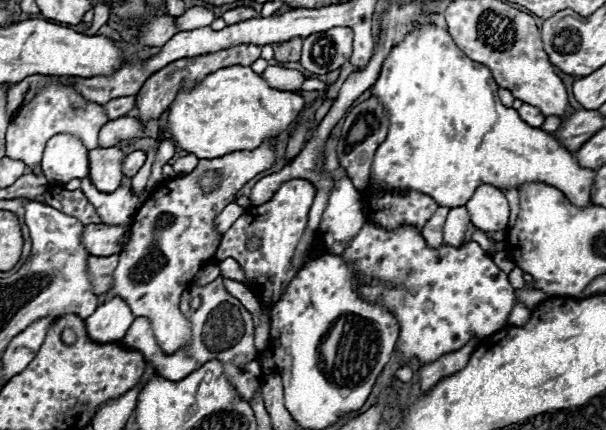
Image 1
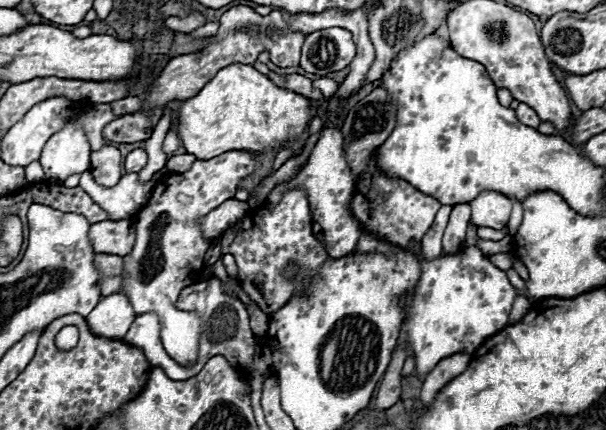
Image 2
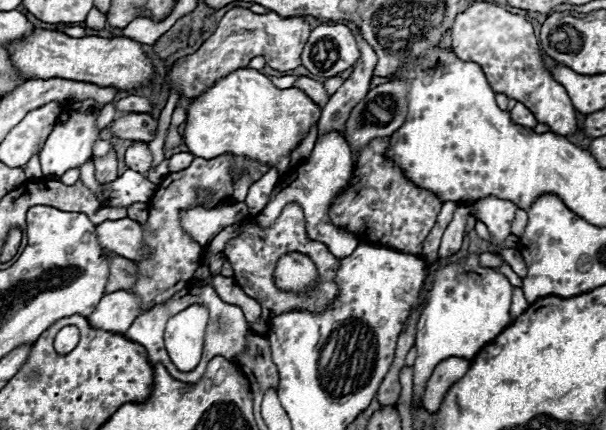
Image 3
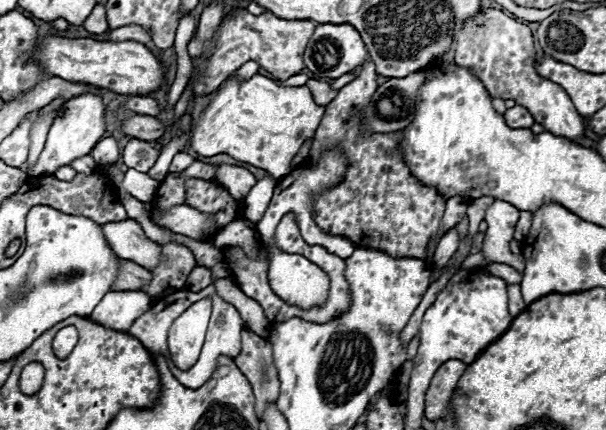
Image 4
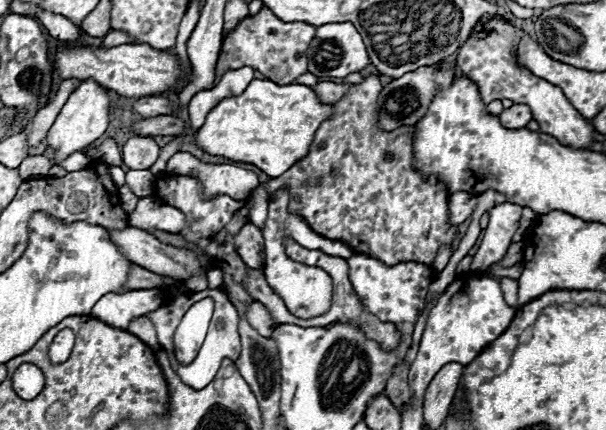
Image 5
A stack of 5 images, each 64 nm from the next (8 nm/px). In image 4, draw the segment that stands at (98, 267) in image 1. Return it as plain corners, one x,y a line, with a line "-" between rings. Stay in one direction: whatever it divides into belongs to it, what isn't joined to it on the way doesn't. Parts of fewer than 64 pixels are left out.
122,260
122,268
118,272
118,280
114,282
114,290
140,290
150,280
152,280
152,274
146,268
130,260

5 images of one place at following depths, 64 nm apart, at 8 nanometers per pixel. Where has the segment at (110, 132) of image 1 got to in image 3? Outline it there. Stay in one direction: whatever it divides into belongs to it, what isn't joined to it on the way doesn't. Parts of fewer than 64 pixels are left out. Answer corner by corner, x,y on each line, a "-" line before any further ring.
128,114
112,124
112,134
116,134
122,140
142,140
142,142
152,142
156,136
158,122
150,114

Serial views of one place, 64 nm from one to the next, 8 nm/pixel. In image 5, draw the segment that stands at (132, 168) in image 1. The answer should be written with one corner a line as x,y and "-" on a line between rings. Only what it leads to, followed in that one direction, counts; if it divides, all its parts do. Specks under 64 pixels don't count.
132,136
122,148
124,164
128,168
150,168
158,160
158,154
160,146
148,136

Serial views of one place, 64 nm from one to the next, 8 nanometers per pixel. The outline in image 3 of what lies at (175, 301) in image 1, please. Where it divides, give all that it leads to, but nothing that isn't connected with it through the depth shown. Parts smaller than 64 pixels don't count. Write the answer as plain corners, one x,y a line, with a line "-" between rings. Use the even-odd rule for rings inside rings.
218,156
212,160
194,158
194,162
180,172
170,172
164,176
162,184
158,186
158,192
154,194
154,200
150,200
150,218
148,226
144,226
144,242
150,248
150,258
136,262
138,268
142,268
142,276
138,276
138,284
130,290
132,294
138,294
142,298
142,308
150,310
156,304
162,304
182,288
186,288
192,282
194,272
200,268
200,252
202,246
194,242
182,228
180,228
180,212
192,206
200,206
196,200
196,188
208,188
212,192
210,204
218,204
222,196
232,194
232,174
236,168
232,166
230,156
-
198,304
168,320
164,340
168,356
178,370
188,372
190,368
196,368
196,364
200,362
208,320
208,309

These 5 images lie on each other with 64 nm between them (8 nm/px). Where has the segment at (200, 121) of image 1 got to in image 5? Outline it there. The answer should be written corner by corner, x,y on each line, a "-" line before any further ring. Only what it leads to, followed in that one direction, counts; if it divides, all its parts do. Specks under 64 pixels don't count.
252,80
240,96
222,100
206,116
204,126
198,130
198,146
212,156
254,164
270,178
278,178
308,156
316,130
332,116
334,106
322,104
310,86
280,86
270,80

